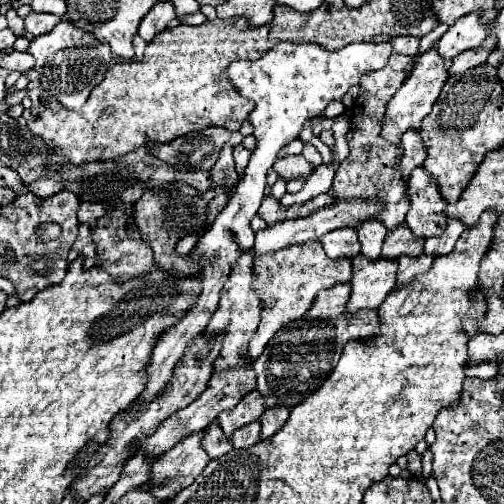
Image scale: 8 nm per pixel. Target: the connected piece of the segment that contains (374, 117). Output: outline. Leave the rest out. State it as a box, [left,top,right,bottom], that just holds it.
[333,54,411,230]

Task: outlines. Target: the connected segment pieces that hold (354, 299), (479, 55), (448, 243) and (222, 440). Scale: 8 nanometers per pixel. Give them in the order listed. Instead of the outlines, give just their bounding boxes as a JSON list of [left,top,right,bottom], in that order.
[[347,254,397,312],[449,36,495,76],[425,220,465,258],[201,422,233,458]]

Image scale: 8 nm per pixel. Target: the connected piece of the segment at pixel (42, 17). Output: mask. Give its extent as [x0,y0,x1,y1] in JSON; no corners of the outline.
[25,12,61,36]

